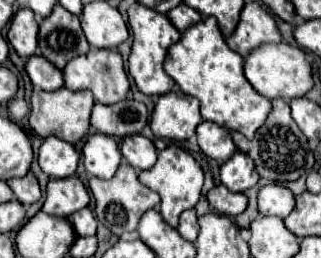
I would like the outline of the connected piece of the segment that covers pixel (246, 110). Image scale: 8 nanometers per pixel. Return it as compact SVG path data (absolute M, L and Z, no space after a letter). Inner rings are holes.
M205 16L183 32L181 40L173 44L165 58L165 72L177 82L183 94L191 94L201 102L203 120L211 120L227 130L237 130L251 138L271 112L271 102L255 92L243 76L243 58L233 52L213 16Z

